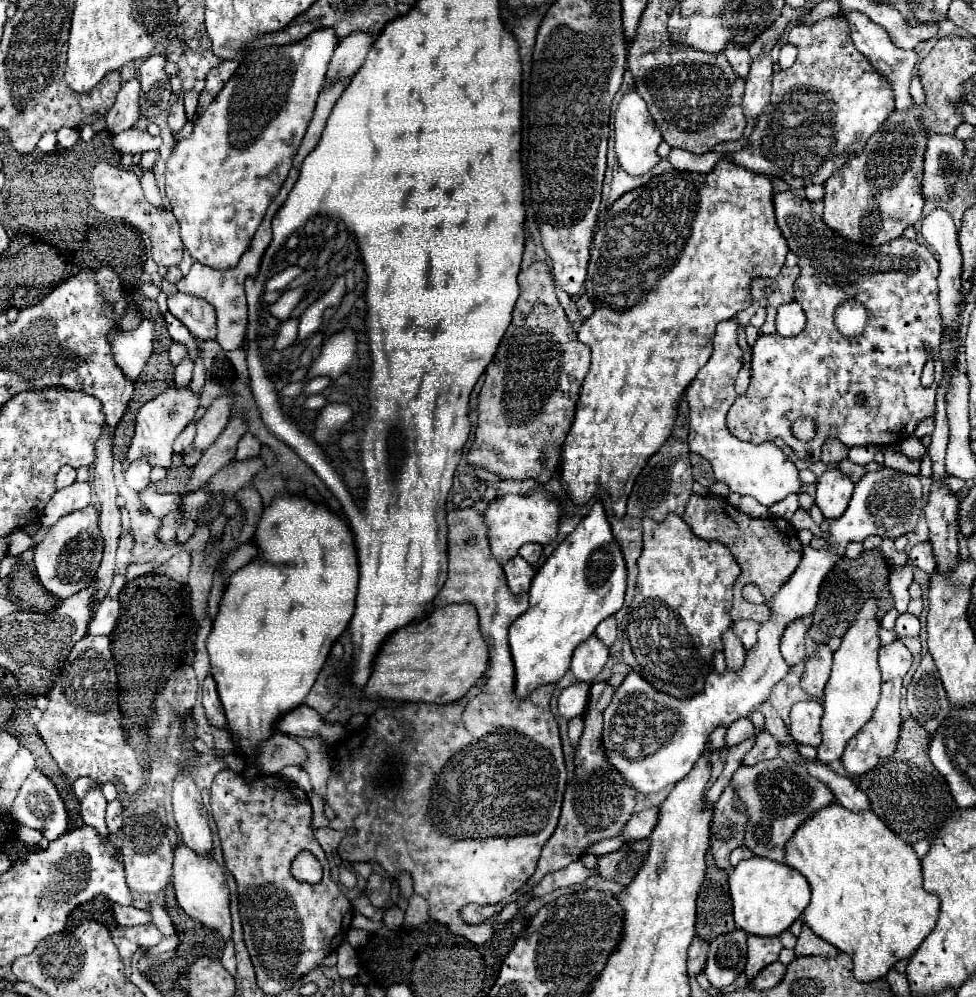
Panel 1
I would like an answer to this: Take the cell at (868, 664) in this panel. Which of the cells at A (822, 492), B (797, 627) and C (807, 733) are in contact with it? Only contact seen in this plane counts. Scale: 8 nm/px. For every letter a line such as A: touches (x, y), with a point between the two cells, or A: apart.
A: apart
B: apart
C: touches (820, 725)

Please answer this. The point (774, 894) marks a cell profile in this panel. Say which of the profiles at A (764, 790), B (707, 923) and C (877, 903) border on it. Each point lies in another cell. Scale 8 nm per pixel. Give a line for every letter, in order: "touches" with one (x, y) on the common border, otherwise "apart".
A: touches (769, 858)
B: touches (731, 900)
C: touches (806, 880)

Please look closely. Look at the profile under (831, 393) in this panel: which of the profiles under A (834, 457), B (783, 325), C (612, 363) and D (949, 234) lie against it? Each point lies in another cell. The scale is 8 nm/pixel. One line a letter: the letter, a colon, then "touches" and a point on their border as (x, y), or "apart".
A: touches (831, 438)
B: touches (804, 325)
C: touches (778, 225)
D: touches (938, 299)

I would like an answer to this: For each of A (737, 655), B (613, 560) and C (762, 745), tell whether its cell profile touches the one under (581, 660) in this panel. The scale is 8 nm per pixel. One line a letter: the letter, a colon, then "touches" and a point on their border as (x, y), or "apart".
A: apart
B: touches (575, 648)
C: apart

